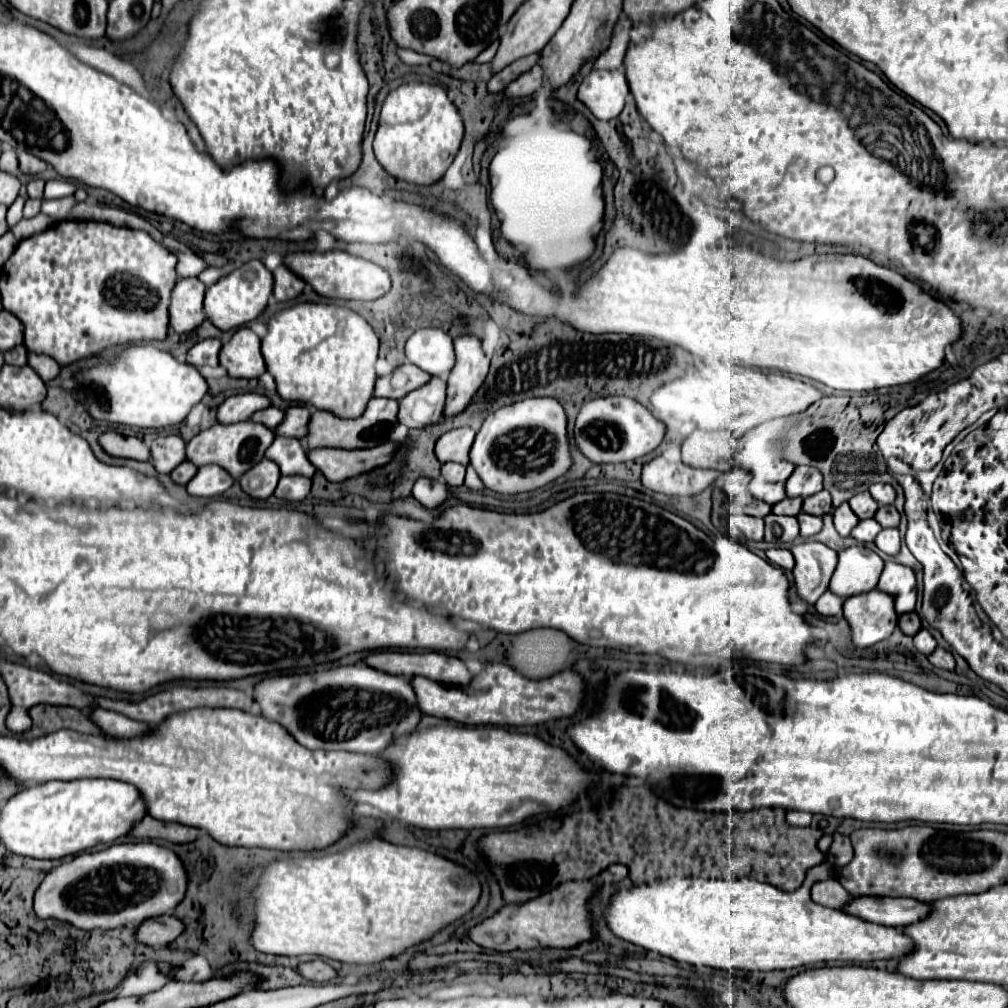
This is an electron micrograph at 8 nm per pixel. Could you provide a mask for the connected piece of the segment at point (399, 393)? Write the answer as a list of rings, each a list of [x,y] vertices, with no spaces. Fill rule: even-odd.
[[[402,364],[396,370],[392,370],[386,376],[380,376],[376,380],[376,388],[374,388],[374,396],[382,396],[382,398],[394,398],[400,400],[404,398],[408,392],[424,386],[430,380],[430,374],[420,370],[414,364]]]

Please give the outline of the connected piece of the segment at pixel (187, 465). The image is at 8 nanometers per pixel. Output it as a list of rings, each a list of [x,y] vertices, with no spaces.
[[[182,462],[180,466],[176,466],[172,472],[170,472],[170,476],[172,476],[172,480],[174,482],[178,482],[178,484],[186,484],[188,480],[192,480],[194,476],[196,476],[196,472],[198,472],[198,466],[194,466],[192,462]]]

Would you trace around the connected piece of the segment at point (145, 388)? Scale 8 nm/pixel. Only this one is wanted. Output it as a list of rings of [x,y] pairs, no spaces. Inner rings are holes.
[[[152,344],[128,346],[110,360],[100,360],[96,366],[76,372],[74,382],[78,384],[72,392],[74,400],[82,404],[94,420],[138,428],[180,424],[208,390],[206,380],[192,364],[182,364],[174,360],[172,354],[158,350]]]

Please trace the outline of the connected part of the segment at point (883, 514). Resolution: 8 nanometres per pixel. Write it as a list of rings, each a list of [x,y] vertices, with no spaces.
[[[880,506],[874,516],[882,528],[896,528],[900,522],[900,514],[894,506]]]

